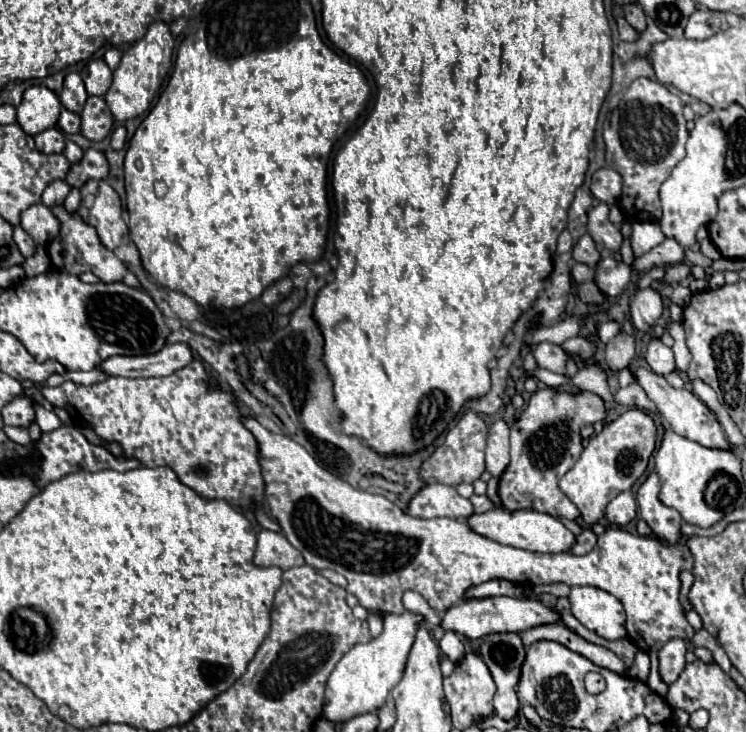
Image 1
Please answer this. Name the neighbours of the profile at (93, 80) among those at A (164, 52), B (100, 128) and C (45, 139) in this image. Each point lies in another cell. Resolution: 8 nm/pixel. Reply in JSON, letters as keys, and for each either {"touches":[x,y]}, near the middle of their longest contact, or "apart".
{"A":{"touches":[110,84]},"B":{"touches":[96,95]},"C":"apart"}

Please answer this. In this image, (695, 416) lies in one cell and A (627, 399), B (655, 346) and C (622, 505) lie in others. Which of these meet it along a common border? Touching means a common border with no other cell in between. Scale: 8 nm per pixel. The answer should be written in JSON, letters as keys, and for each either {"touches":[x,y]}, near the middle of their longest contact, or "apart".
{"A":{"touches":[648,396]},"B":{"touches":[653,371]},"C":"apart"}

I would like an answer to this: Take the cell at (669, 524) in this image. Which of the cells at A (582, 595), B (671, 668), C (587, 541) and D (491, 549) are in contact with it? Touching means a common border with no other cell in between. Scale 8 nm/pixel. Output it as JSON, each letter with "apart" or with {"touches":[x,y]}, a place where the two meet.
{"A":"apart","B":"apart","C":"apart","D":{"touches":[666,543]}}

